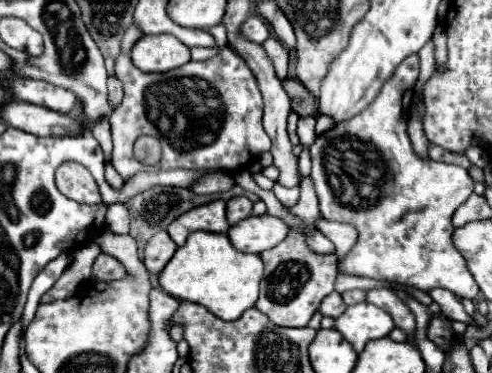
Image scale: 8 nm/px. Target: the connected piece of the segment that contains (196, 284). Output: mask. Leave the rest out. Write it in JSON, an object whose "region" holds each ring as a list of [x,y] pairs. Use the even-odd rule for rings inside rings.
{"region":[[[191,233],[187,243],[177,249],[173,261],[161,273],[161,287],[175,299],[199,303],[223,321],[235,321],[255,305],[259,281],[263,277],[263,261],[259,255],[237,251],[225,233]]]}

